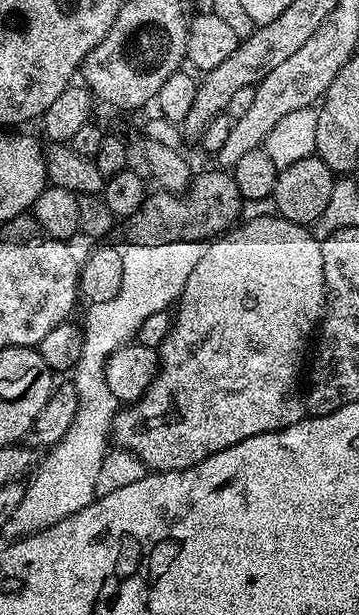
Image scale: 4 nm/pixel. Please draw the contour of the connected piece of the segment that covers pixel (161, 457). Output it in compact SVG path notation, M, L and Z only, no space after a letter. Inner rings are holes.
M273 215L273 216L268 216L268 217L260 217L260 218L252 218L252 219L250 219L250 220L243 220L243 221L242 221L242 222L241 222L241 224L239 224L239 225L238 225L238 226L237 226L237 227L234 227L234 228L231 228L231 229L230 229L230 230L229 230L229 231L227 231L227 232L225 232L225 233L223 233L223 234L221 234L221 235L219 235L219 236L217 236L217 237L215 237L215 238L214 238L214 239L213 239L213 240L211 240L211 241L210 241L210 242L209 242L209 244L207 244L207 245L206 245L206 246L205 246L205 248L203 248L203 250L202 250L202 254L201 254L201 255L200 255L200 259L199 259L199 260L198 260L198 262L197 262L197 263L196 263L196 267L192 267L192 275L188 275L188 283L184 283L184 291L183 291L183 292L182 292L182 294L180 294L180 295L179 295L179 297L178 297L178 300L177 300L177 302L176 302L176 312L175 312L175 313L174 313L174 322L173 322L173 323L172 323L172 327L171 327L171 328L170 328L170 330L169 330L169 331L168 331L168 335L167 335L167 336L166 336L166 338L165 338L165 339L164 339L164 343L163 343L163 344L162 344L162 346L161 346L161 347L160 347L160 348L159 348L159 349L157 349L157 351L158 351L158 374L157 374L157 375L155 375L155 376L154 376L154 378L153 378L153 379L152 379L152 383L151 383L151 384L150 384L150 386L149 386L149 387L148 387L148 391L147 391L147 392L146 392L146 393L145 393L145 395L144 395L144 396L143 396L143 397L142 397L142 398L140 398L140 400L138 400L138 401L135 401L135 402L133 402L133 403L130 403L130 404L127 404L127 405L126 405L126 406L125 406L125 407L122 407L122 408L119 408L119 410L118 410L118 412L117 412L117 413L115 413L115 415L114 415L114 423L113 423L113 426L112 426L112 441L113 441L113 444L114 444L114 445L115 445L115 446L117 446L117 448L119 448L119 449L123 449L123 450L126 450L126 451L128 451L128 452L130 452L130 453L134 453L134 454L135 454L135 456L137 456L137 457L138 457L138 458L139 458L139 460L141 460L141 461L142 461L142 463L143 463L143 464L144 464L144 465L145 465L145 468L146 468L146 469L147 469L147 470L150 470L150 471L157 471L157 472L160 472L160 473L167 473L167 472L168 472L168 471L172 471L172 470L173 470L173 469L191 469L191 468L192 468L192 467L193 467L193 466L194 466L194 465L198 465L198 464L200 464L200 462L202 462L202 460L203 460L203 459L204 459L204 458L205 458L205 457L211 457L211 456L212 456L212 455L216 455L216 454L217 454L217 453L219 453L219 452L220 452L220 451L224 451L224 450L225 450L225 449L227 449L227 448L228 448L228 447L232 447L232 446L233 446L233 445L235 445L235 444L236 444L236 443L240 443L240 442L241 442L241 441L243 441L243 440L244 440L244 439L252 439L252 435L264 435L264 434L265 434L265 433L274 433L274 432L276 432L276 431L277 431L277 430L278 430L278 429L283 429L283 428L284 428L284 427L292 427L292 426L293 426L293 425L294 425L294 424L296 424L296 423L297 423L297 422L298 422L298 421L301 421L301 420L303 420L303 417L304 417L304 401L303 401L303 398L302 398L302 397L301 397L301 396L300 396L300 389L299 389L299 393L298 393L298 372L300 372L300 371L301 371L301 369L302 369L302 372L303 372L303 369L304 369L304 361L303 361L303 365L302 365L302 345L306 345L306 344L308 344L308 343L309 343L309 341L310 341L310 344L311 344L311 341L312 341L312 338L313 338L313 337L314 337L314 336L315 336L315 333L316 333L316 330L317 330L317 329L318 329L318 328L319 328L319 325L320 325L320 322L321 322L321 320L322 320L322 318L323 318L323 316L324 316L324 314L325 314L325 312L326 312L326 284L325 284L325 283L324 283L324 255L323 255L323 254L322 254L322 241L321 241L321 240L319 240L319 238L318 238L318 237L317 237L317 236L315 236L315 234L314 234L314 233L313 233L313 232L311 232L311 230L310 230L310 229L309 229L309 228L307 228L307 226L305 226L305 225L297 225L297 224L296 224L296 223L292 223L292 222L291 222L291 221L285 221L285 219L283 219L283 217L280 217L280 216L277 216L277 215Z

